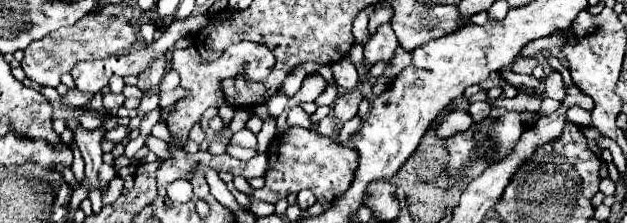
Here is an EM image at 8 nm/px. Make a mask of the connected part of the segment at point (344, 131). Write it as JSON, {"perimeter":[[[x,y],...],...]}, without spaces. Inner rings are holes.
{"perimeter":[[[355,116],[355,118],[351,118],[349,122],[345,122],[343,126],[341,126],[341,130],[339,130],[339,134],[337,134],[337,138],[335,138],[335,142],[339,142],[339,144],[343,144],[357,128],[359,128],[359,124],[361,124],[361,120]]]}

